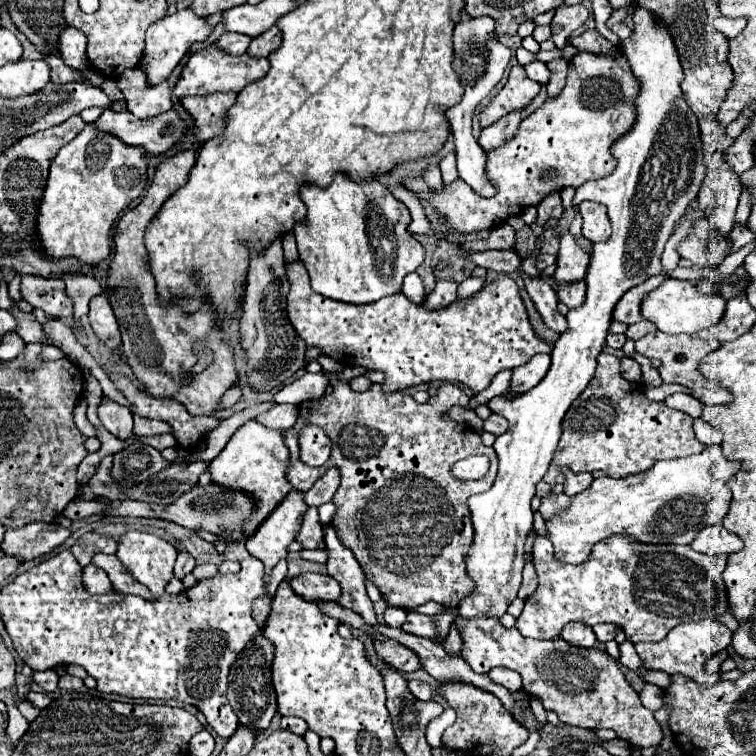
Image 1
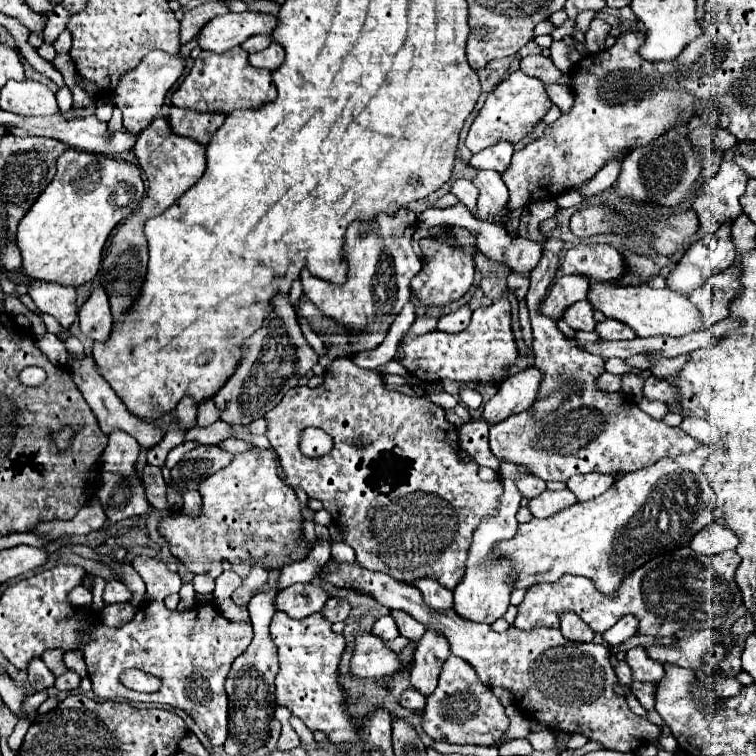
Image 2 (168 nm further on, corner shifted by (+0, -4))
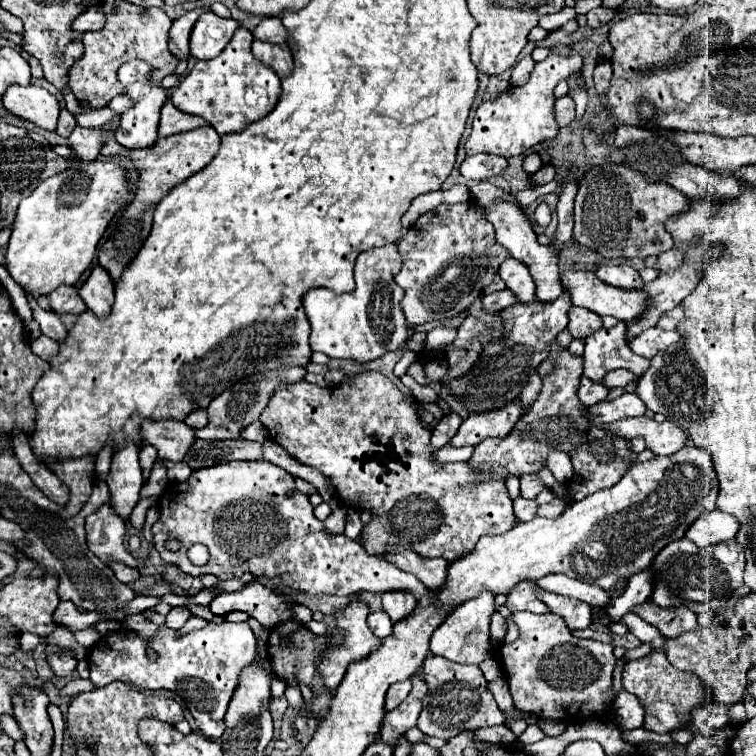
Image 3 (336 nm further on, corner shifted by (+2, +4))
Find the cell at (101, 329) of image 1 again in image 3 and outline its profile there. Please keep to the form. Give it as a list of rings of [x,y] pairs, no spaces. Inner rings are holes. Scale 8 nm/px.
[[[97,265],[91,271],[89,279],[81,285],[79,295],[81,295],[83,303],[87,305],[87,309],[93,311],[93,315],[103,319],[103,317],[107,317],[111,313],[113,291],[115,291],[115,285],[113,285],[109,273]]]

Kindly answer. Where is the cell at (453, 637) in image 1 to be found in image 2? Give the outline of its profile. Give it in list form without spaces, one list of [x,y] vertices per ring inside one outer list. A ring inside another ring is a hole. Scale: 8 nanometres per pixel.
[[[451,655],[439,675],[439,685],[433,697],[427,697],[425,713],[423,713],[423,731],[435,741],[447,743],[471,743],[471,745],[497,745],[497,741],[505,735],[509,727],[509,717],[505,715],[505,707],[493,695],[493,691],[483,685],[475,673],[475,669]],[[461,717],[469,717],[461,721]]]

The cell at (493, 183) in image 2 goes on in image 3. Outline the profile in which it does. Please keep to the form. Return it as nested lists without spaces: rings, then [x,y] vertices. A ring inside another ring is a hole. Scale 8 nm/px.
[[[497,199],[497,201],[489,203],[489,205],[485,205],[483,211],[485,211],[485,219],[489,219],[493,223],[493,227],[495,227],[497,243],[501,243],[515,259],[523,261],[529,267],[529,271],[531,271],[531,275],[535,279],[535,285],[537,285],[537,299],[539,301],[557,299],[561,295],[561,291],[563,291],[563,287],[559,283],[557,253],[553,253],[551,247],[545,247],[545,245],[537,243],[537,237],[535,237],[531,225],[529,225],[527,217],[523,215],[523,211],[517,205],[505,201],[505,199]]]

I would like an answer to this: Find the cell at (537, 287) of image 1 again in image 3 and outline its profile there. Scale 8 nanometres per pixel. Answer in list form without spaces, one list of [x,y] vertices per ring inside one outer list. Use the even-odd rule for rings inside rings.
[[[651,327],[651,329],[645,329],[643,333],[639,333],[637,337],[633,337],[629,341],[629,347],[633,353],[645,357],[645,359],[651,359],[657,351],[663,351],[667,349],[669,345],[677,343],[681,339],[681,335],[677,333],[677,329],[673,331],[665,331],[665,329],[657,329],[657,327]]]

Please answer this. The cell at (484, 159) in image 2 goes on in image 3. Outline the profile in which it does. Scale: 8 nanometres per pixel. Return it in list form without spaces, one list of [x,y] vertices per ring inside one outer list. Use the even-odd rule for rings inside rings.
[[[477,153],[477,155],[465,157],[459,171],[463,177],[469,177],[469,179],[487,179],[491,175],[503,173],[507,167],[509,167],[509,163],[505,157],[497,157],[497,155],[489,155],[489,153]]]

